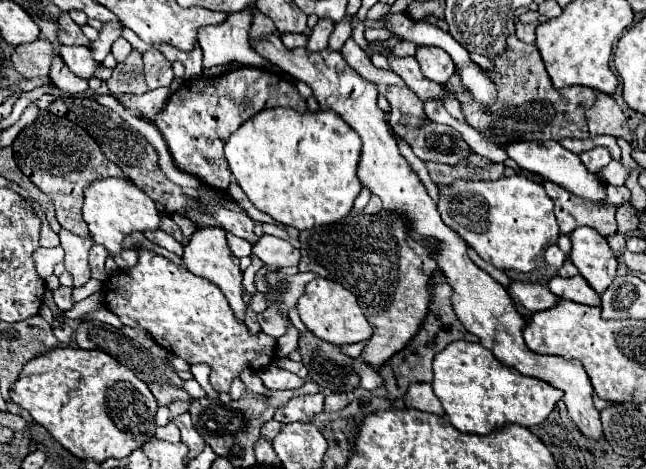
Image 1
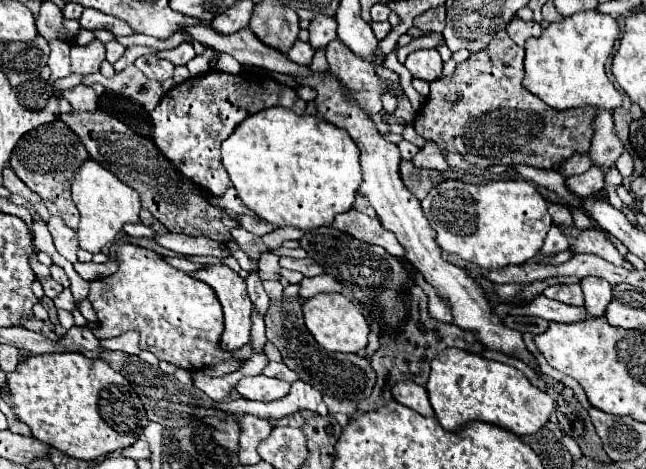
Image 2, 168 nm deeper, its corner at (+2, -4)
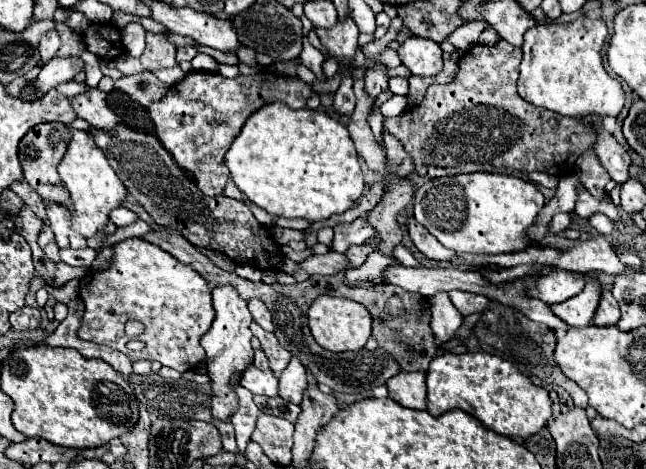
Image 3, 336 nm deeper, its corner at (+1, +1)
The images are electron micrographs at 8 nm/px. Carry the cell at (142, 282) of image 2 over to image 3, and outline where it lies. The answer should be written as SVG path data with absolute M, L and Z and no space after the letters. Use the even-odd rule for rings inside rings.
M134 237L112 247L112 259L104 271L88 271L80 281L80 299L84 301L84 317L78 337L84 341L108 345L124 353L130 361L148 359L180 373L196 367L206 359L200 337L214 321L210 285L184 263L164 253L160 247ZM126 321L140 321L144 333L134 337L144 347L130 349L132 337L124 333Z

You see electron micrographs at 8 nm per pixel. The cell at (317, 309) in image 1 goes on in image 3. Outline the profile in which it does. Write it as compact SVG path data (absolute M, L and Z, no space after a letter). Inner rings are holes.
M328 295L318 297L308 311L308 325L316 343L332 353L358 351L366 345L366 341L372 335L372 317L368 309L356 301L342 297L328 297Z

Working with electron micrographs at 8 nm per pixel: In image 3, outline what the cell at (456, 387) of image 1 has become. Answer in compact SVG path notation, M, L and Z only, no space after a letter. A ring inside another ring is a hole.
M442 353L438 355L426 373L426 385L428 385L428 403L426 411L434 417L450 411L450 409L462 409L470 415L474 415L482 425L498 435L504 437L530 437L538 433L546 423L552 419L552 399L546 389L536 387L524 373L518 371L510 361L490 355L490 353Z

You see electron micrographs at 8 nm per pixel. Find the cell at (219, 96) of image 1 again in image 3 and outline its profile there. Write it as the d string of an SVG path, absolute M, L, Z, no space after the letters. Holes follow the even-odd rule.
M192 71L180 83L176 83L166 97L152 103L148 111L156 125L156 137L170 151L174 161L192 175L196 187L204 195L218 197L222 195L230 177L228 167L224 165L224 153L242 131L246 119L260 107L274 101L284 101L292 109L304 109L310 95L310 85L298 77L284 77L264 71L256 73L254 77L238 75L236 79L226 79L220 73Z

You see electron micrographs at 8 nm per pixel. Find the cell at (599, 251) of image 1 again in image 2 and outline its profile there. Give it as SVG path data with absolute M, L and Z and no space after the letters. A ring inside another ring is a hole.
M593 276L581 278L581 288L585 294L585 310L589 316L603 316L607 304L611 302L611 284L607 280L597 280Z

